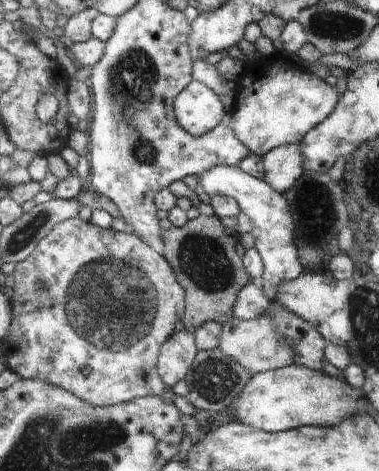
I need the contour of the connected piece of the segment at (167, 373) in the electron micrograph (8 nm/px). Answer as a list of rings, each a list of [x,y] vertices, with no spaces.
[[[186,329],[172,334],[162,344],[157,371],[168,388],[172,389],[177,382],[185,378],[198,351],[194,334]]]

